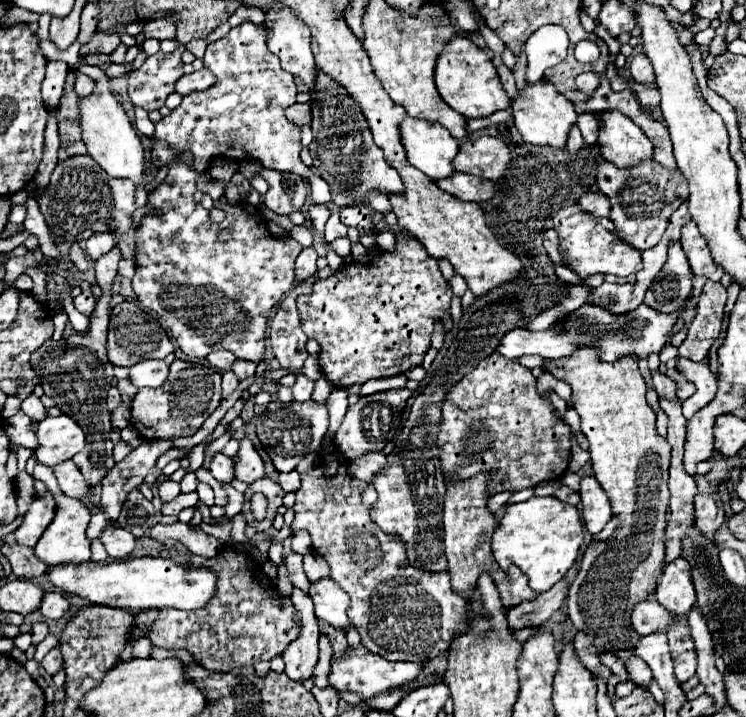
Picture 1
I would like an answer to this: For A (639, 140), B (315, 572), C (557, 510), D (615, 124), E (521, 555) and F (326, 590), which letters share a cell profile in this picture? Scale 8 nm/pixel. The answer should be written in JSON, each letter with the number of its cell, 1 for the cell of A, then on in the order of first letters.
{"A":1,"B":2,"C":3,"D":1,"E":3,"F":4}

